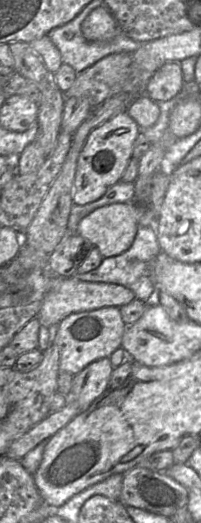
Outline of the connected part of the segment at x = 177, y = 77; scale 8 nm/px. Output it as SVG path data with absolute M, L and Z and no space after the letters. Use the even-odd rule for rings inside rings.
M178 62L161 66L150 78L145 95L155 102L168 101L176 97L183 88L183 72Z

